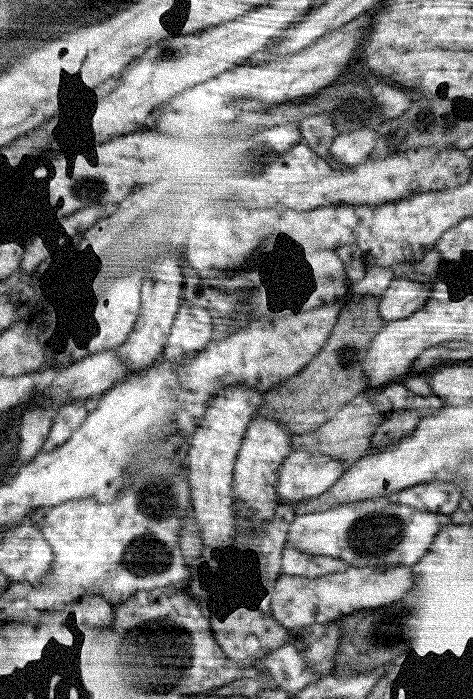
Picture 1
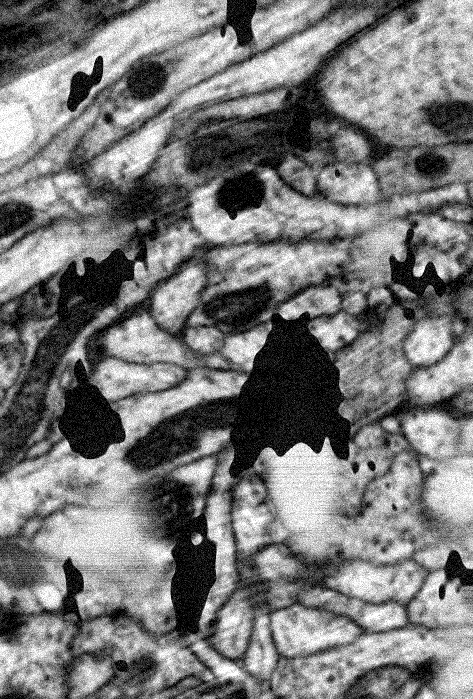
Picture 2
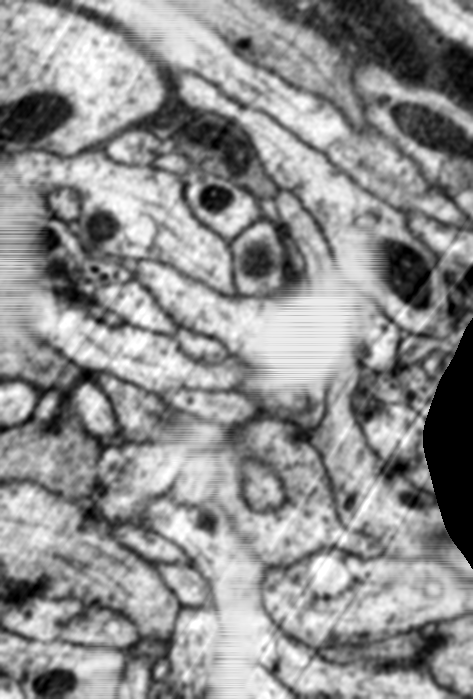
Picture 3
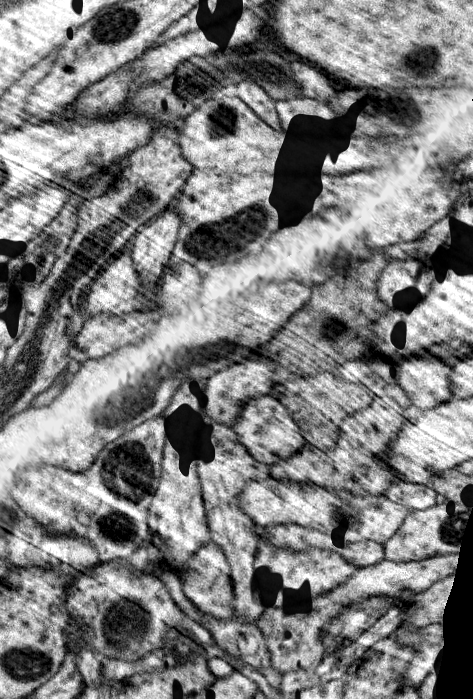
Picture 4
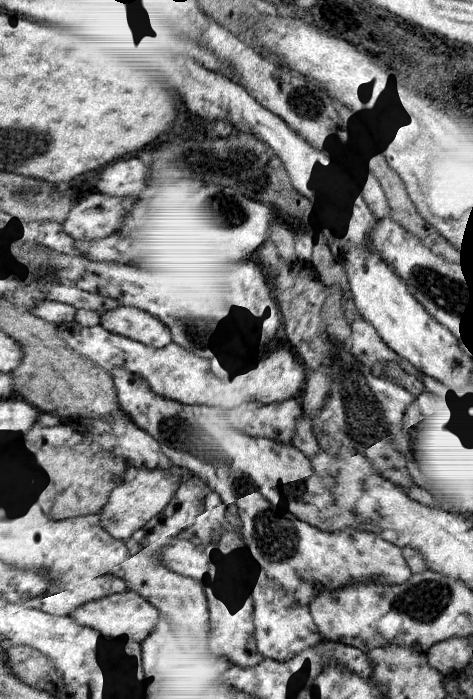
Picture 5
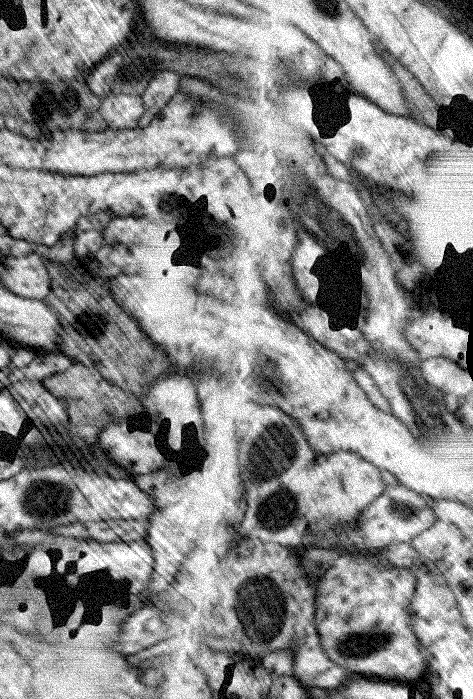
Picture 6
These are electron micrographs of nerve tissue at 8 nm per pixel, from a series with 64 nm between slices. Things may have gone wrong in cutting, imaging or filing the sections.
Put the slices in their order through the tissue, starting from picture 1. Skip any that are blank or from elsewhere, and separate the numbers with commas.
1, 6, 4, 2, 5, 3

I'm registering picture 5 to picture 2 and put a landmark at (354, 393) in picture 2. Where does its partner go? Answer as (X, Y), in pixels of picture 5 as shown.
(82, 399)

